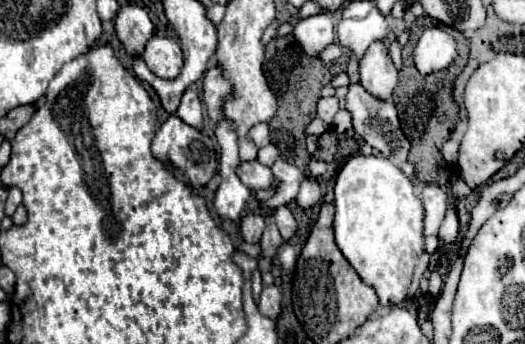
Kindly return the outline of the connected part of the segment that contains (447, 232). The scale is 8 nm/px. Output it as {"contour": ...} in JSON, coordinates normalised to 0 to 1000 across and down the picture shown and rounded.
{"contour":[[[857,573],[857,584],[861,584],[861,596],[853,608],[857,619],[850,625],[850,637],[846,637],[842,660],[838,660],[838,677],[834,677],[834,689],[838,689],[838,701],[846,712],[857,712],[872,689],[872,637],[869,637],[869,613],[865,613],[865,573]]]}

